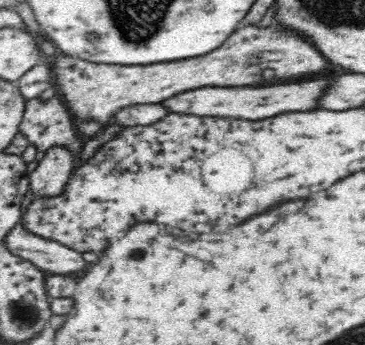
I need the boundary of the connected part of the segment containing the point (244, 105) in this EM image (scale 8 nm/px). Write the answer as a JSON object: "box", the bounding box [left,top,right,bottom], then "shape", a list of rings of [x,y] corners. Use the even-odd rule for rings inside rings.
{"box":[162,77,330,119],"shape":[[[312,77],[298,83],[280,83],[268,87],[202,87],[196,91],[184,91],[172,99],[166,99],[162,105],[170,113],[182,115],[204,115],[204,117],[234,117],[234,119],[266,119],[278,113],[288,111],[312,111],[316,101],[326,89],[330,77]]]}

